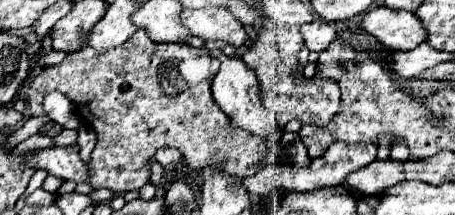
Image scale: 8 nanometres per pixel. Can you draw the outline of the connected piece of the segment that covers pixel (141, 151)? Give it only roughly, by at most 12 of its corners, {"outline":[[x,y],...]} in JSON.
{"outline":[[83,48],[43,68],[97,134],[87,182],[129,192],[159,148],[249,176],[266,152],[211,96],[207,48]]}

